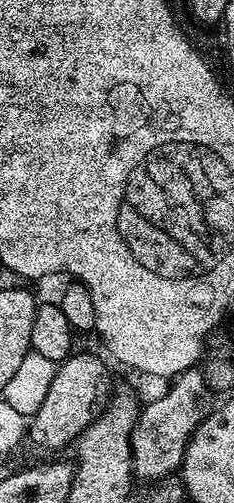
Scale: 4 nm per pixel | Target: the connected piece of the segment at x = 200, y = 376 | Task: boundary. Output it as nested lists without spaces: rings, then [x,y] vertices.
[[[201,368],[185,369],[177,377],[173,378],[170,390],[163,397],[150,401],[141,406],[138,418],[134,424],[134,430],[130,436],[132,447],[132,467],[134,476],[142,483],[158,481],[162,477],[177,474],[182,467],[182,460],[186,454],[188,443],[200,427],[200,423],[206,418],[206,414],[212,408],[208,388],[208,377]]]

